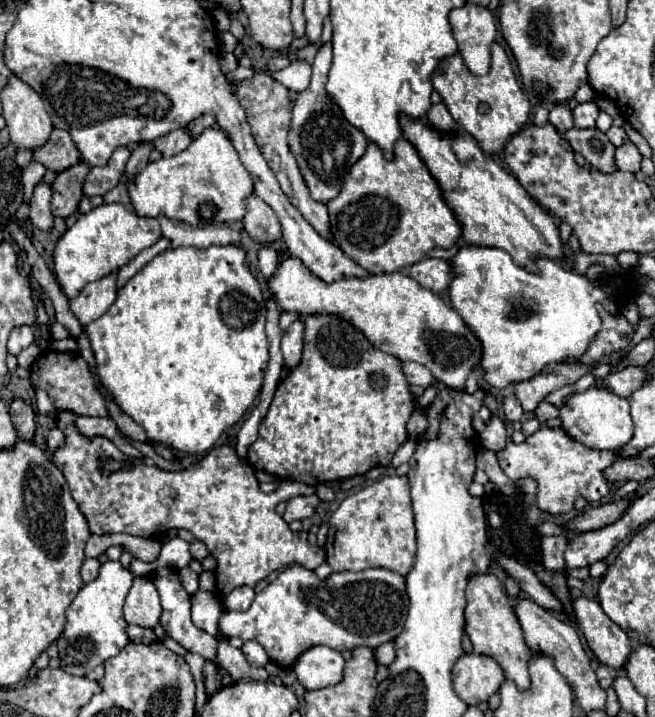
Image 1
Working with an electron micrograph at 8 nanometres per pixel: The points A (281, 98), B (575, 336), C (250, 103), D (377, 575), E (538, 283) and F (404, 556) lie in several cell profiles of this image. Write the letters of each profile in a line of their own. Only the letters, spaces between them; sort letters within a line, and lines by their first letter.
A C
B E
D
F

